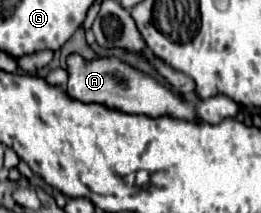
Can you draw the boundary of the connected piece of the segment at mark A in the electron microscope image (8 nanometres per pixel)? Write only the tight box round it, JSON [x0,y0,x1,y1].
[66,54,240,124]

